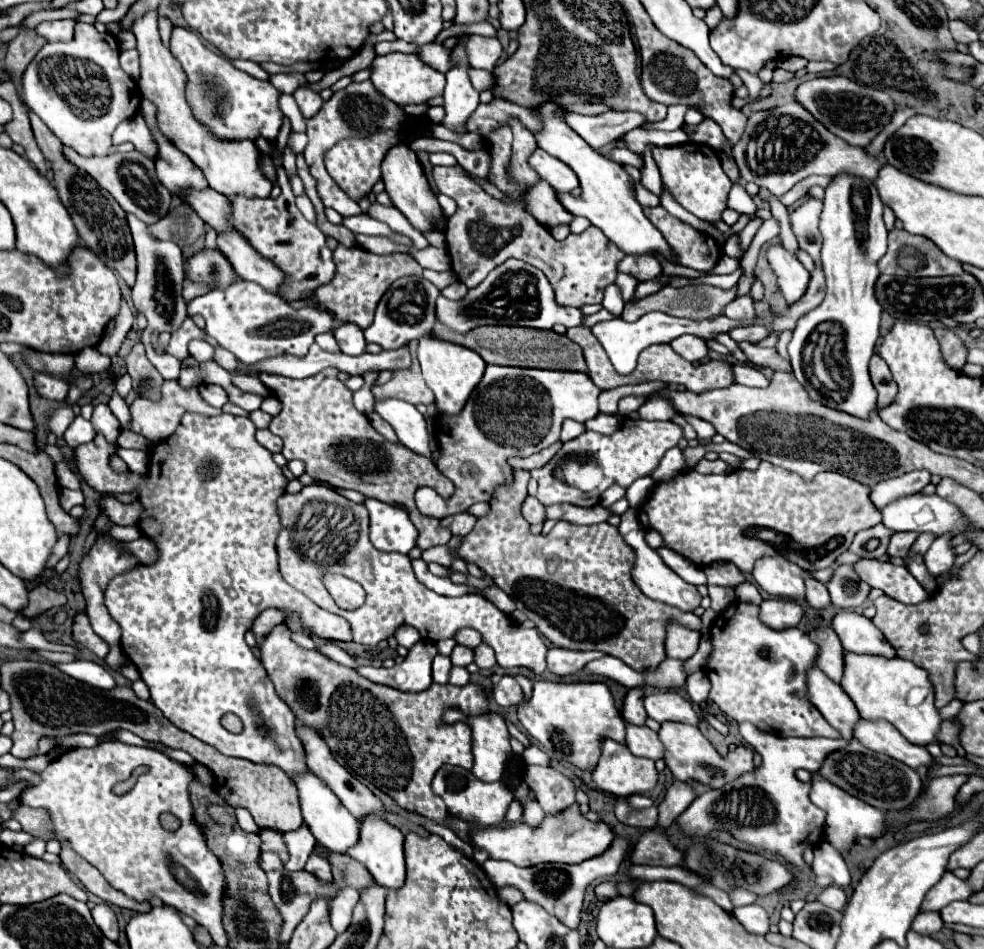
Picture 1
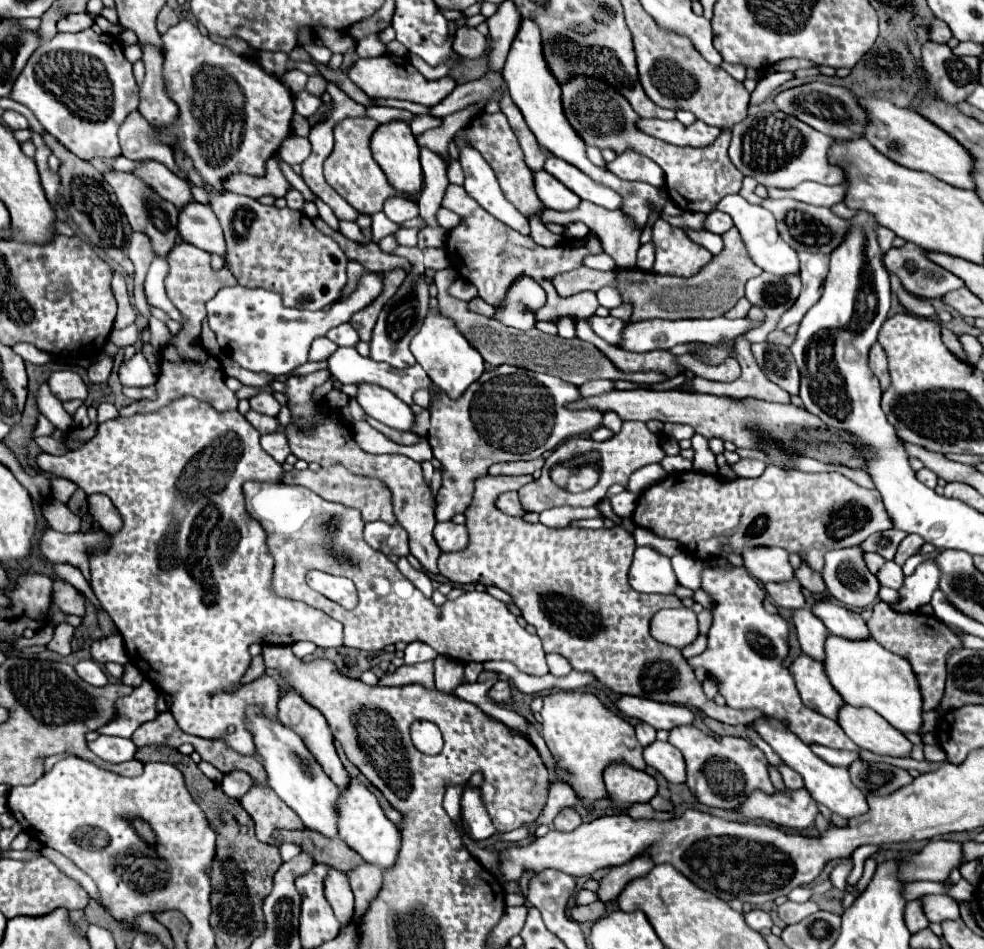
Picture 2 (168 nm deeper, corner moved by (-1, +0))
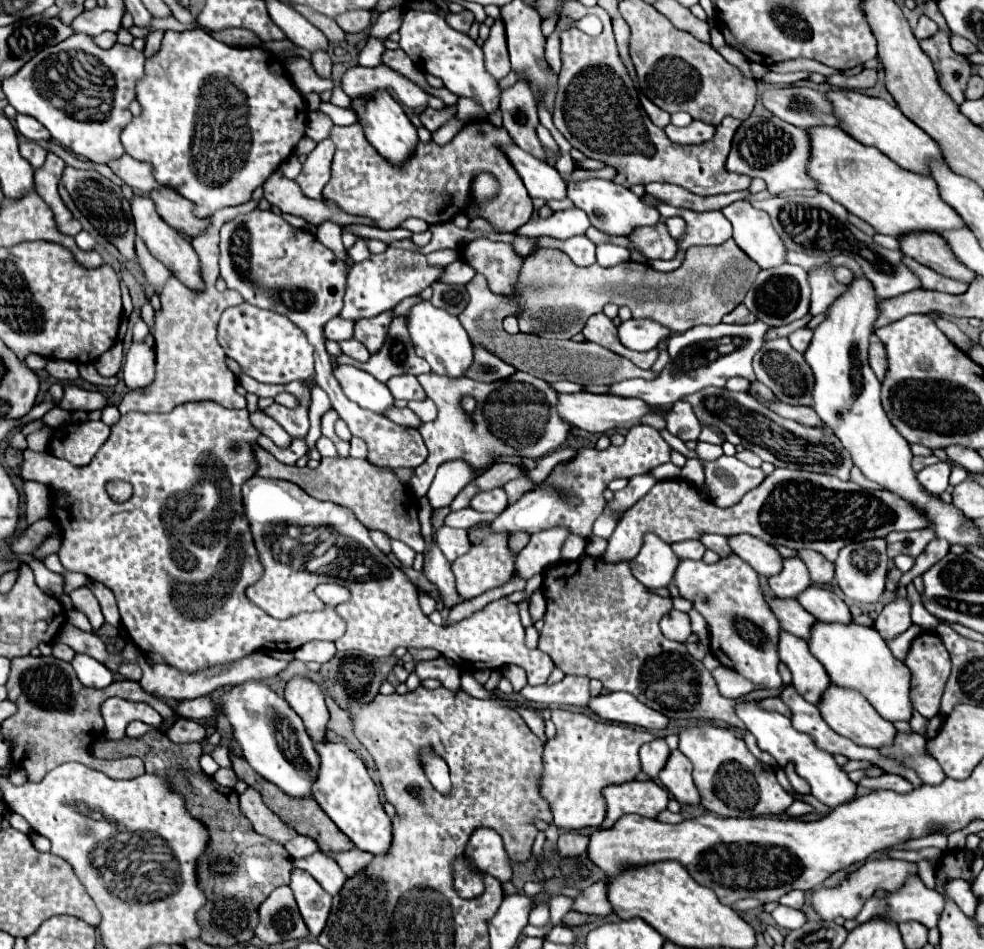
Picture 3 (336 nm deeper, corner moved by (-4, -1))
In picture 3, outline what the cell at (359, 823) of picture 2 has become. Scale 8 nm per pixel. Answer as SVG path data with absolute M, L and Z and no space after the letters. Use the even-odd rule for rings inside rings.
M316 743L316 751L320 753L320 773L312 793L318 805L358 849L372 855L386 855L392 845L392 823L378 799L378 789L366 765L344 743Z

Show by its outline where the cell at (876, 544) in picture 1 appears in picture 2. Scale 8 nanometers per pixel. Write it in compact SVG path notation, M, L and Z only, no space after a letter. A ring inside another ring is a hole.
M891 528L891 530L885 530L885 532L877 532L873 536L869 536L861 546L867 550L867 552L875 552L879 556L883 556L885 560L893 560L895 558L895 552L901 544L901 540L907 536L907 532L901 532L897 528Z

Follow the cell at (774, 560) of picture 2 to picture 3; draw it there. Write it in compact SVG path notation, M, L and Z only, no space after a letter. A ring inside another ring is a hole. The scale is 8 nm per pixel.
M736 535L736 537L730 537L728 543L730 543L732 551L742 561L746 561L758 575L772 577L782 571L784 559L772 545L766 545L764 541L752 537L752 535Z

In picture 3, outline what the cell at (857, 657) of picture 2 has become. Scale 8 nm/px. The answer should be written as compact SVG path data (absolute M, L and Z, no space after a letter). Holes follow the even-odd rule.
M816 623L808 641L812 655L824 665L830 681L844 689L862 693L886 721L910 721L914 703L910 699L910 669L892 655L880 633L866 625Z

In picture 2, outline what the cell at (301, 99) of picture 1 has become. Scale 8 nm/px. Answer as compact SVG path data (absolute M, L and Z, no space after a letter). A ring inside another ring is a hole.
M313 74L309 76L309 82L307 82L307 92L315 94L315 96L321 96L325 92L325 86L327 86L327 80L319 74Z

